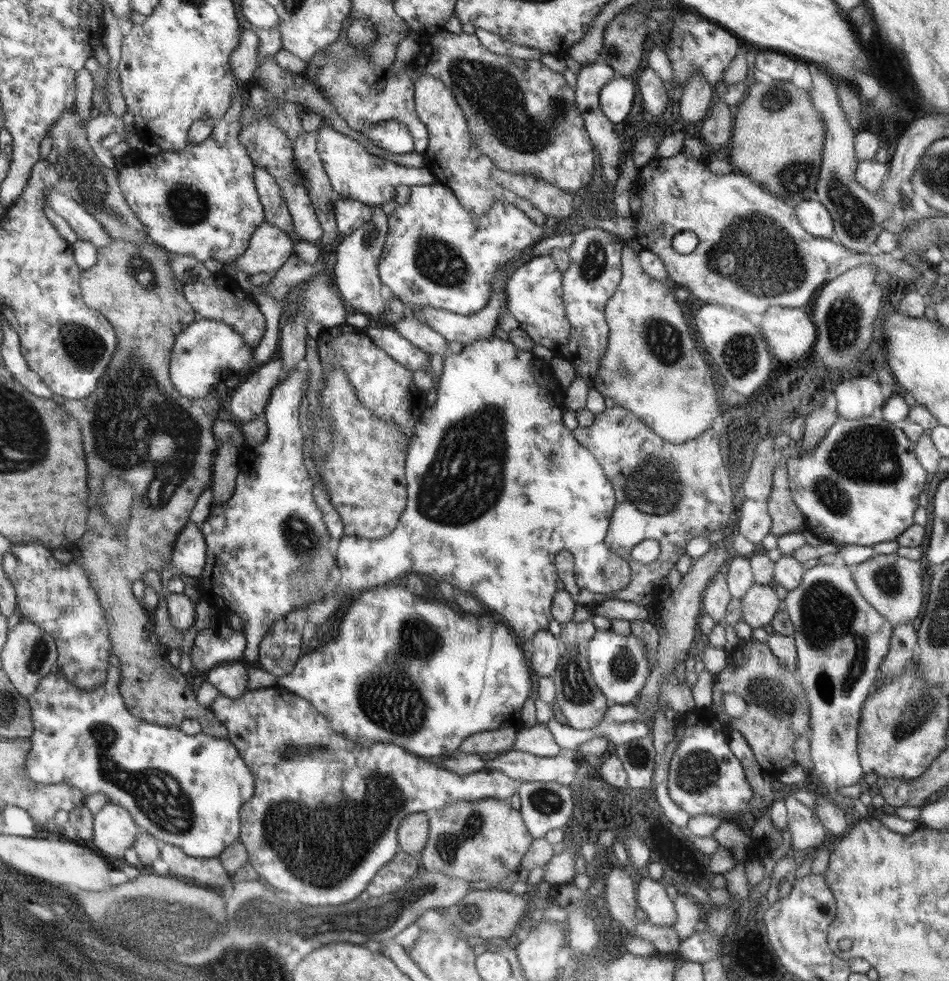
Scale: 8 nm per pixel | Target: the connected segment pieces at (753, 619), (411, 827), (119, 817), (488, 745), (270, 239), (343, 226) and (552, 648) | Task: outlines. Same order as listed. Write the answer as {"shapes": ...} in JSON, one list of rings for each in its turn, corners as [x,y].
{"shapes":[[[[754,583],[741,598],[742,620],[752,628],[770,624],[774,614],[780,612],[782,601],[776,595],[775,584]]],[[[427,813],[407,814],[399,828],[400,846],[411,855],[420,854],[430,840],[430,819]]],[[[108,803],[93,815],[92,848],[102,857],[122,860],[138,836],[133,816],[121,806]]],[[[507,726],[503,729],[473,734],[463,740],[459,751],[462,754],[470,755],[510,751],[510,748],[514,746],[514,740],[517,740],[517,731],[516,727]]],[[[265,221],[251,238],[248,250],[238,257],[236,269],[247,275],[278,271],[293,255],[294,237]]],[[[336,198],[333,202],[335,222],[340,237],[349,236],[372,218],[372,207],[356,199]]],[[[539,630],[531,639],[534,644],[534,652],[530,654],[533,672],[537,674],[538,678],[552,677],[563,651],[560,639],[548,630]]]]}

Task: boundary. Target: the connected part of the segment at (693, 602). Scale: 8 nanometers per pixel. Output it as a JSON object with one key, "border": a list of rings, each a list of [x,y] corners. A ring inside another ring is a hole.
{"border":[[[722,542],[718,544],[718,547],[715,547],[715,550],[708,551],[704,556],[694,559],[694,566],[691,566],[689,573],[683,575],[682,581],[676,589],[672,590],[669,598],[661,601],[658,616],[664,621],[666,629],[662,629],[662,633],[660,633],[654,671],[648,673],[644,688],[640,692],[640,698],[633,706],[641,719],[653,718],[660,709],[658,702],[660,702],[660,686],[664,682],[663,678],[674,671],[679,662],[685,663],[688,658],[688,649],[694,640],[694,630],[696,630],[701,618],[700,610],[703,607],[701,602],[704,589],[710,579],[717,575],[717,572],[726,569],[726,564],[733,554],[731,545]]]}

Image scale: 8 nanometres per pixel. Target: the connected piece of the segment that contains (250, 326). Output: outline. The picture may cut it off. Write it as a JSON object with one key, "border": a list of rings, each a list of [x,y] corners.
{"border":[[[219,272],[212,274],[206,281],[186,284],[184,294],[198,318],[219,320],[238,331],[250,349],[258,347],[264,336],[264,316],[260,314],[254,296],[241,289],[230,275]]]}

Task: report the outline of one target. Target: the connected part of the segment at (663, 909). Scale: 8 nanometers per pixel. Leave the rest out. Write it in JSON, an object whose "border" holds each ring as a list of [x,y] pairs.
{"border":[[[648,876],[638,880],[637,884],[637,906],[648,914],[648,921],[661,927],[673,926],[677,919],[677,910],[666,888]]]}

